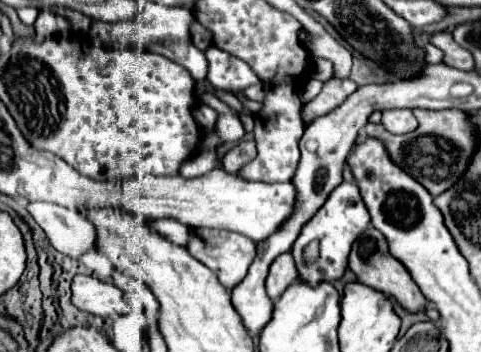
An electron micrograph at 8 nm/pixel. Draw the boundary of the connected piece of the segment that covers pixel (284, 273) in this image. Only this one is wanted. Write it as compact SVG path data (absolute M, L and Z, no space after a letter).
M290 252L278 256L272 266L270 266L270 274L266 278L266 294L268 298L276 300L292 282L296 282L298 278L298 270L294 266L294 258Z

